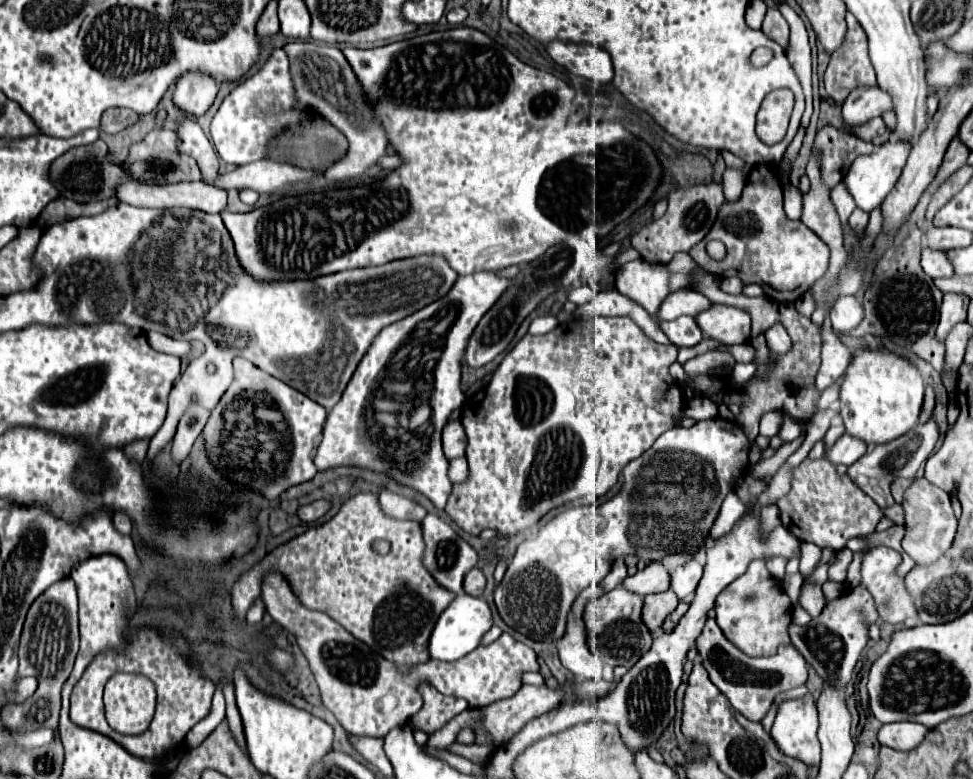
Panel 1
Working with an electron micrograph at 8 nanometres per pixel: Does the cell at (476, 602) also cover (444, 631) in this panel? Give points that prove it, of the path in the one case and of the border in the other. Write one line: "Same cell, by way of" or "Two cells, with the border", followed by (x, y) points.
Same cell, by way of (447, 631)

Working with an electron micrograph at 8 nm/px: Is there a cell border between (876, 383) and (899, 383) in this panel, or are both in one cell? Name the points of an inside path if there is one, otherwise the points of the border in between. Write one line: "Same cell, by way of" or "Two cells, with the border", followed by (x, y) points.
Same cell, by way of (888, 383)

